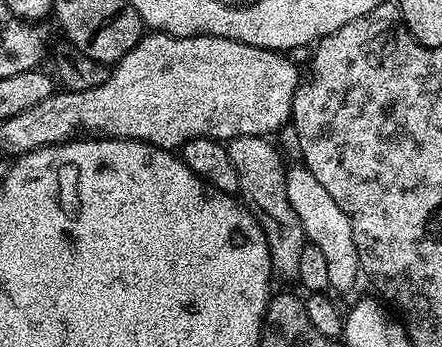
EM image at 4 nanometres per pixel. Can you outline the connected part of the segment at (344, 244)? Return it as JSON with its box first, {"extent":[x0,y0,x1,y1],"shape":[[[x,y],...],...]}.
{"extent":[286,165,360,294],"shape":[[[305,165],[289,167],[286,170],[286,196],[290,201],[290,206],[294,209],[294,215],[302,223],[303,235],[316,248],[320,248],[320,253],[324,255],[324,264],[328,264],[328,276],[325,281],[334,290],[346,294],[358,282],[360,275],[360,263],[358,261],[358,249],[352,236],[352,224],[348,216],[328,196],[324,184],[312,176],[312,172],[307,170]]]}

